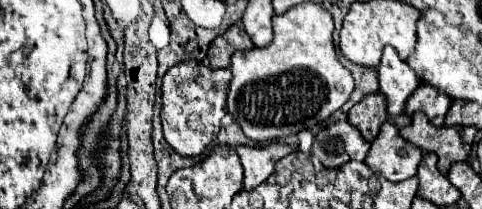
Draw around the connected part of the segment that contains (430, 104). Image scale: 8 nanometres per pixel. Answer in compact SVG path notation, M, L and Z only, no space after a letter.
M419 85L415 93L407 99L405 113L413 115L415 111L423 111L435 127L441 127L449 105L451 105L451 99L447 95L439 93L431 85Z

